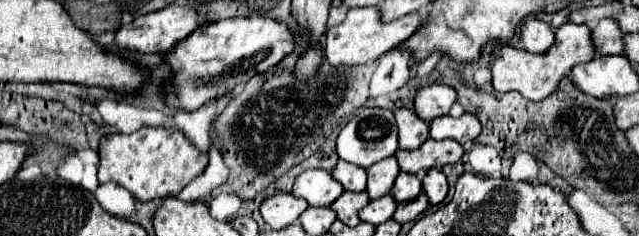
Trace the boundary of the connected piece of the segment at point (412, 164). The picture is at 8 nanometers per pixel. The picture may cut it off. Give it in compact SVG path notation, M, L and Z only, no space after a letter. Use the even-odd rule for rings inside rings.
M427 139L419 149L413 151L405 151L399 149L395 153L401 171L407 173L423 173L431 167L443 167L447 163L457 163L463 157L465 149L461 145L457 145L457 141L433 141Z

